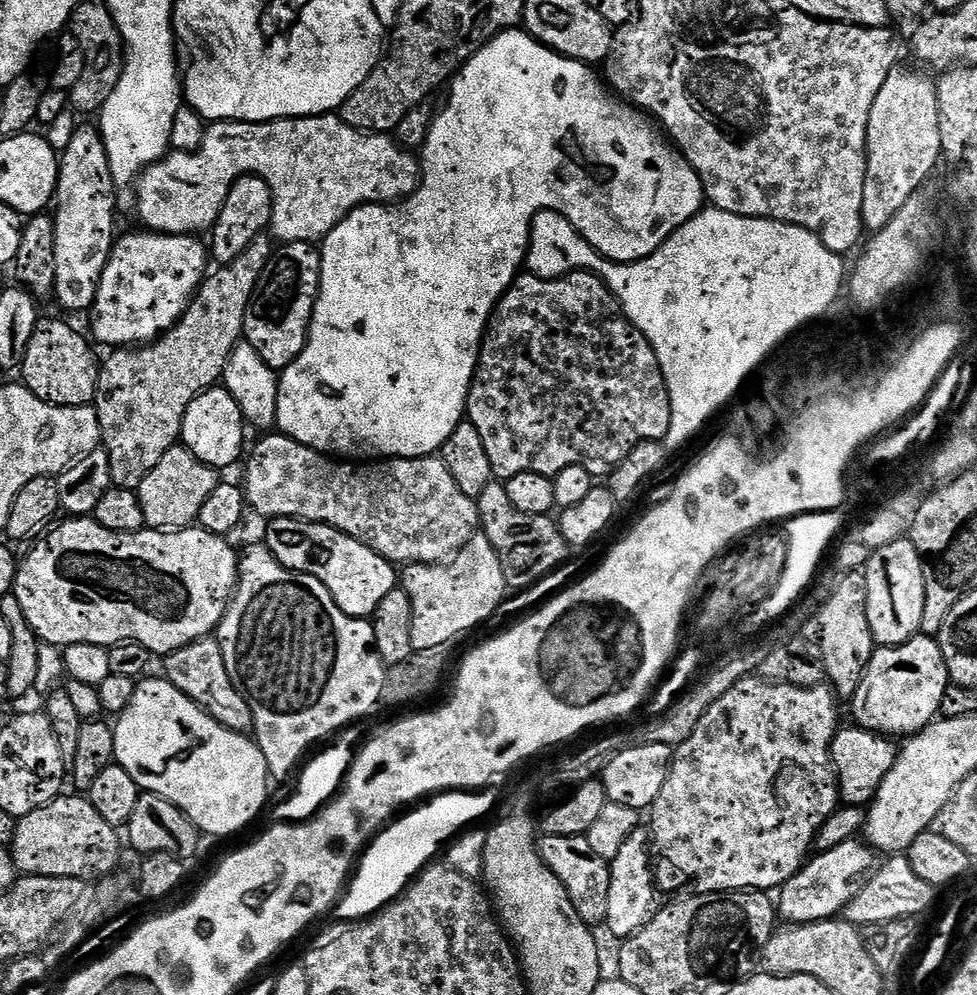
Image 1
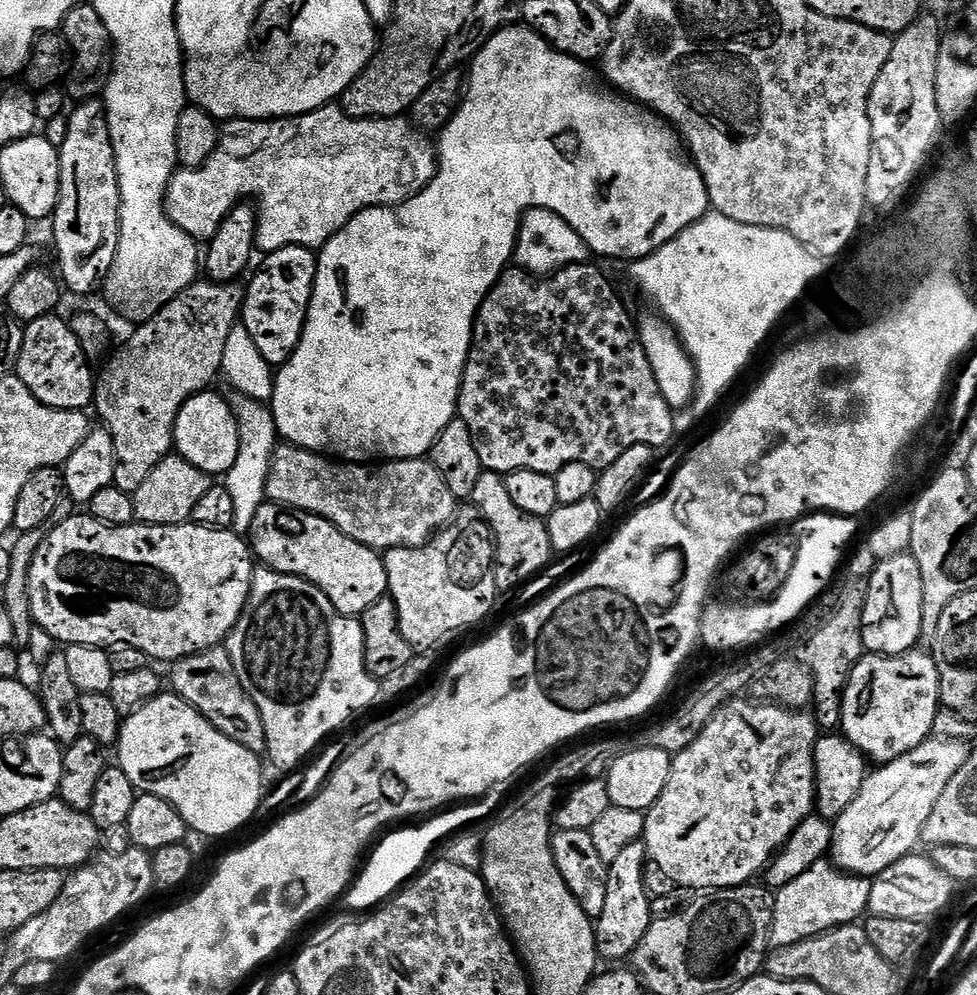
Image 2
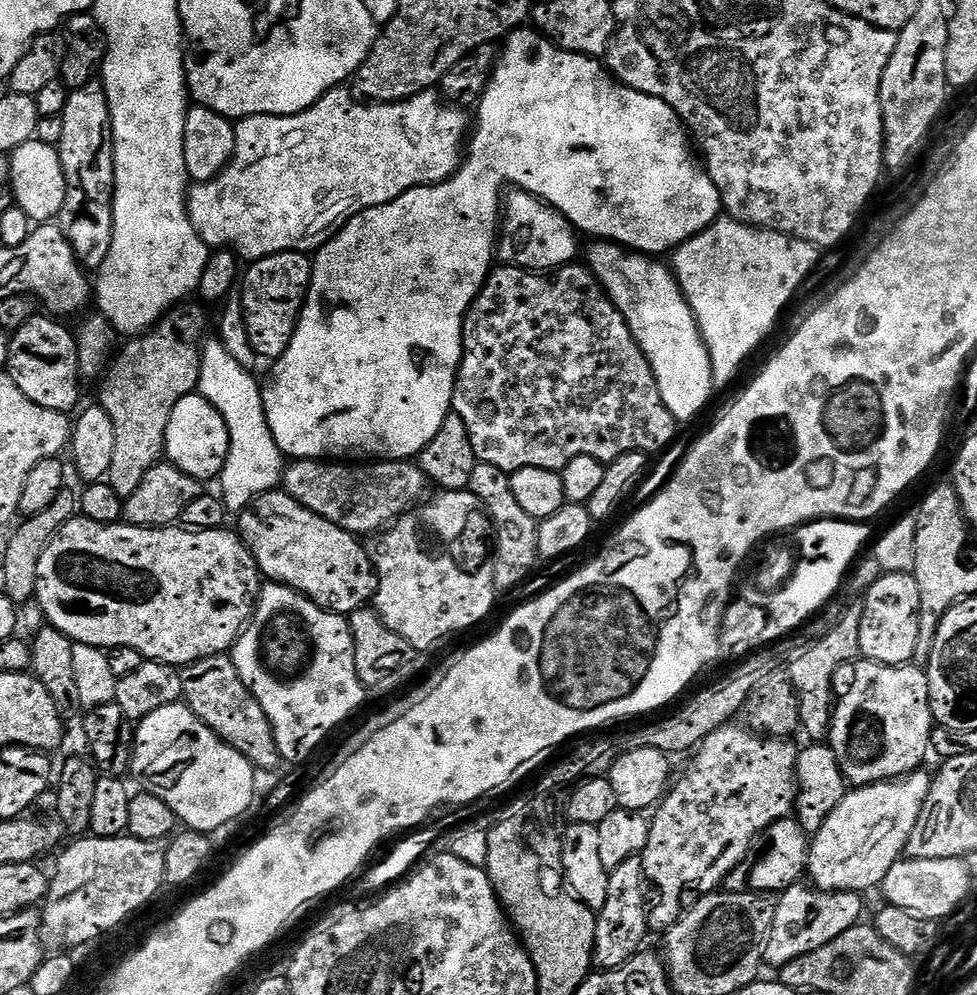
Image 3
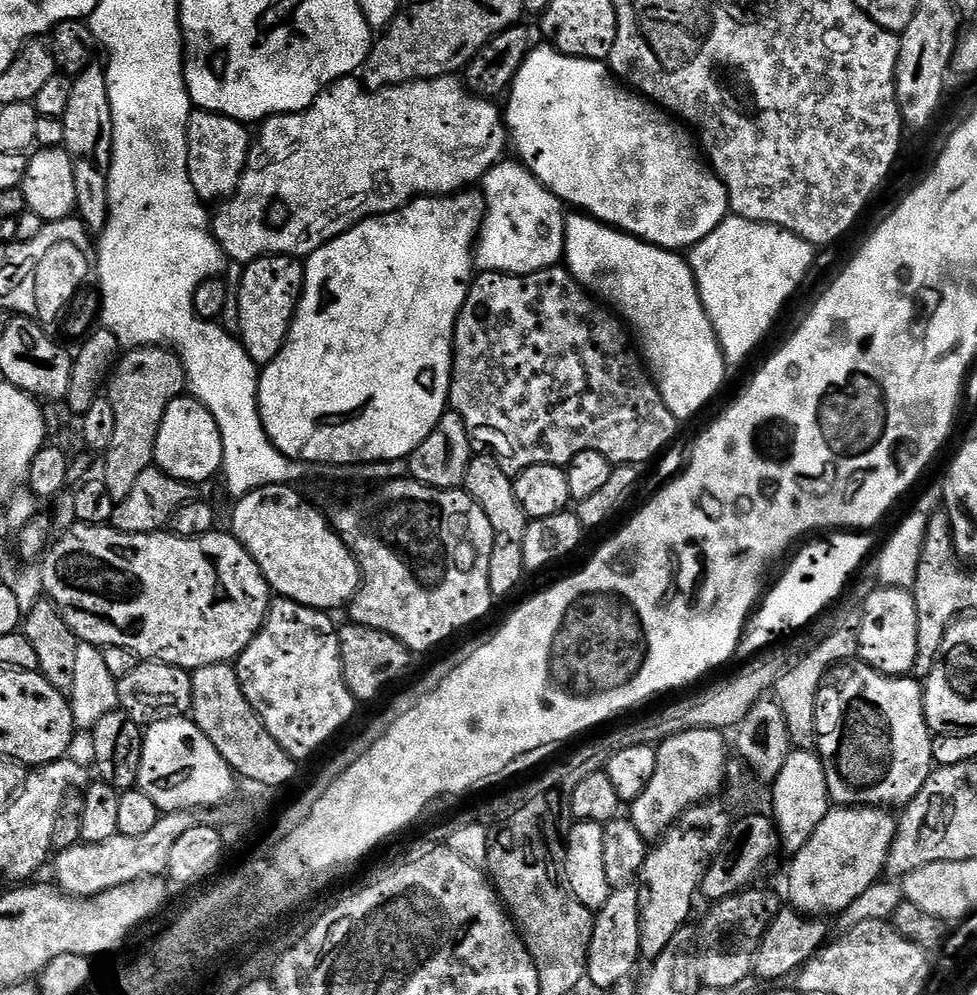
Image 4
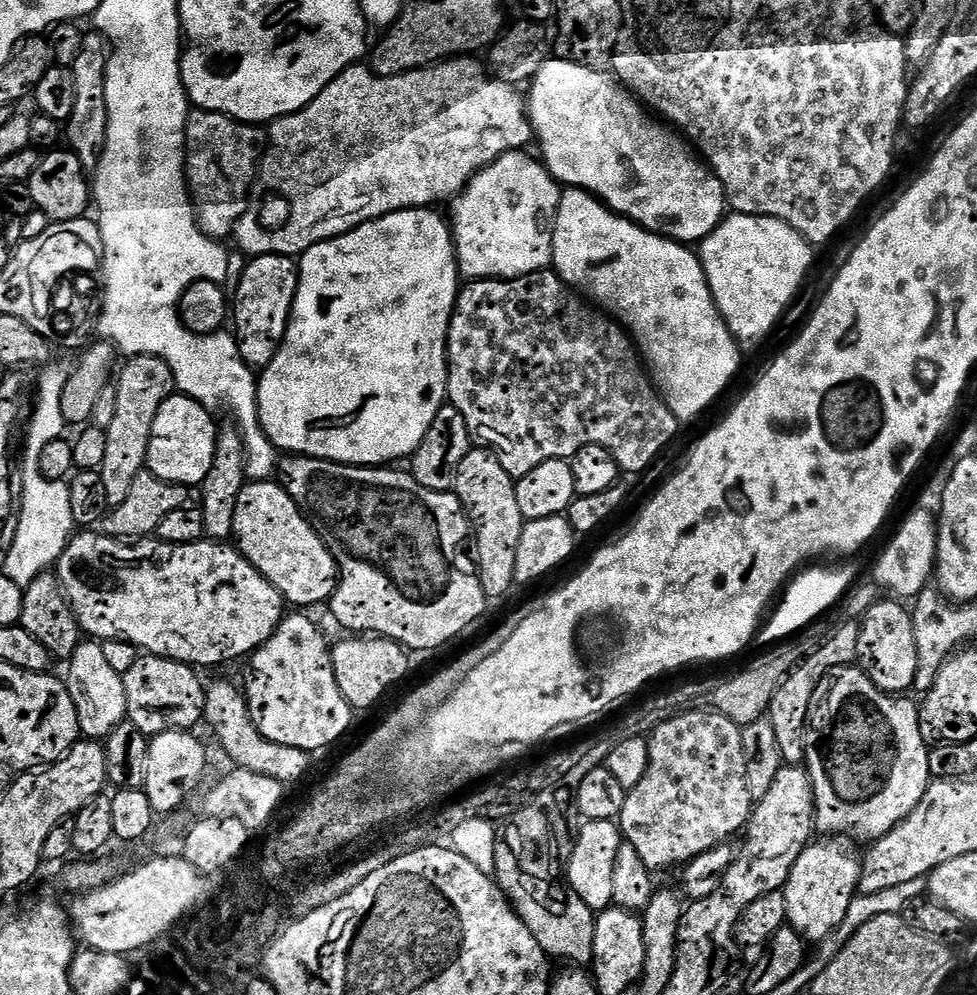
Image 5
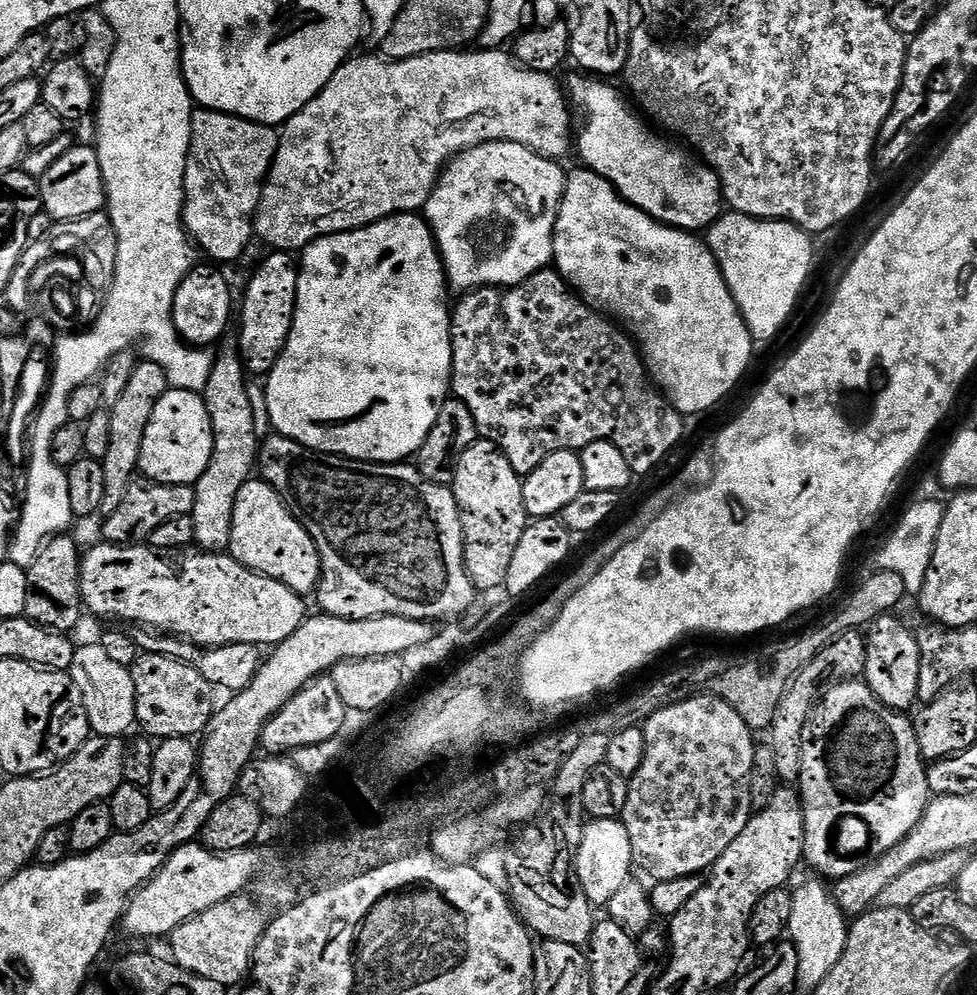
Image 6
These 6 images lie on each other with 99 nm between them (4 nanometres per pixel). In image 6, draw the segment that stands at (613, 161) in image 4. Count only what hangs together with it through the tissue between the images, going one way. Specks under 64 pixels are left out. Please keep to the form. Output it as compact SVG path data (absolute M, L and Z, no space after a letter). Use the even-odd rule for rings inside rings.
M588 74L579 75L570 77L568 84L566 80L566 95L569 101L575 107L577 104L584 111L584 129L581 130L580 137L577 140L575 137L574 140L575 151L576 148L580 151L579 163L589 172L596 172L606 182L610 182L625 202L642 210L651 220L667 224L669 228L678 228L682 232L693 234L711 228L722 215L720 179L715 170L703 162L698 162L697 157L689 154L683 147L675 148L671 144L673 141L665 138L659 131L651 132L632 113L633 105L627 99L624 101L620 97L618 89L608 85L611 83L600 78L593 78Z

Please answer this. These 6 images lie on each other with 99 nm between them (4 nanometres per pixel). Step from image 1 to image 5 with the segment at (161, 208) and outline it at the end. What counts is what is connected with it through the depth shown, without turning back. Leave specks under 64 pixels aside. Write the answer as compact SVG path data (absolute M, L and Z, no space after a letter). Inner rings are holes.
M467 55L442 60L439 64L430 65L429 68L415 68L397 76L380 76L363 63L354 64L342 74L338 74L338 78L334 78L334 82L327 84L305 108L289 116L283 116L280 120L271 121L266 132L264 158L255 185L248 197L248 209L236 223L234 233L234 241L236 240L237 246L245 252L245 257L278 254L299 258L306 250L310 250L310 246L320 244L324 240L333 240L336 236L354 230L360 224L377 220L391 212L436 206L439 200L451 201L460 195L464 187L476 177L476 173L490 166L502 154L527 149L529 147L527 144L533 143L534 133L532 122L528 119L528 106L521 89L515 84L507 84L496 79L481 61L480 64L476 58Z

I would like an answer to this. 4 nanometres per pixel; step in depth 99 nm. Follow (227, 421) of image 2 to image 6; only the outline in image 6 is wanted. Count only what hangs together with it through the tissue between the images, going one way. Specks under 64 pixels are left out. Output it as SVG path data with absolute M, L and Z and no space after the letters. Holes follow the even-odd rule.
M169 387L154 406L146 435L142 438L139 471L157 484L195 485L198 478L210 466L210 454L214 450L214 434L210 414L201 393Z

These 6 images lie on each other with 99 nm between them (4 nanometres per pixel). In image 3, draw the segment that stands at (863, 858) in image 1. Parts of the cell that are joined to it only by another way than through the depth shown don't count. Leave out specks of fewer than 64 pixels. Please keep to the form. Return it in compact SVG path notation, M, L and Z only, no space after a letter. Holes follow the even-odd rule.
M803 883L794 884L779 893L775 901L772 931L762 949L763 963L773 964L773 969L778 970L786 966L786 962L794 962L794 958L802 958L814 950L822 950L826 942L834 942L838 934L846 934L846 930L861 923L860 915L864 912L865 899L861 893L822 892L815 886L804 887Z

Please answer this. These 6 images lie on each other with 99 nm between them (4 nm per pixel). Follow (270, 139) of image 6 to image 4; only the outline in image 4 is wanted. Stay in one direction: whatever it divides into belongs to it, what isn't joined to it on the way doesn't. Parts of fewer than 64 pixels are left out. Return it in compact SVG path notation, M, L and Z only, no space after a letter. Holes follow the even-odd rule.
M193 111L188 118L188 173L196 195L201 201L223 201L235 192L238 182L248 165L248 152L253 137L239 120L231 120L213 112Z

